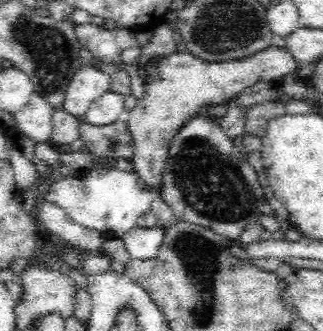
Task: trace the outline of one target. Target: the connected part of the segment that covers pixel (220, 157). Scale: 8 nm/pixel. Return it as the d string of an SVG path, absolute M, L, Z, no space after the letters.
M193 117L171 141L169 161L155 197L163 199L183 223L211 229L229 243L237 243L245 227L261 223L267 205L263 191L255 167L241 159L239 149L221 125L205 117Z

